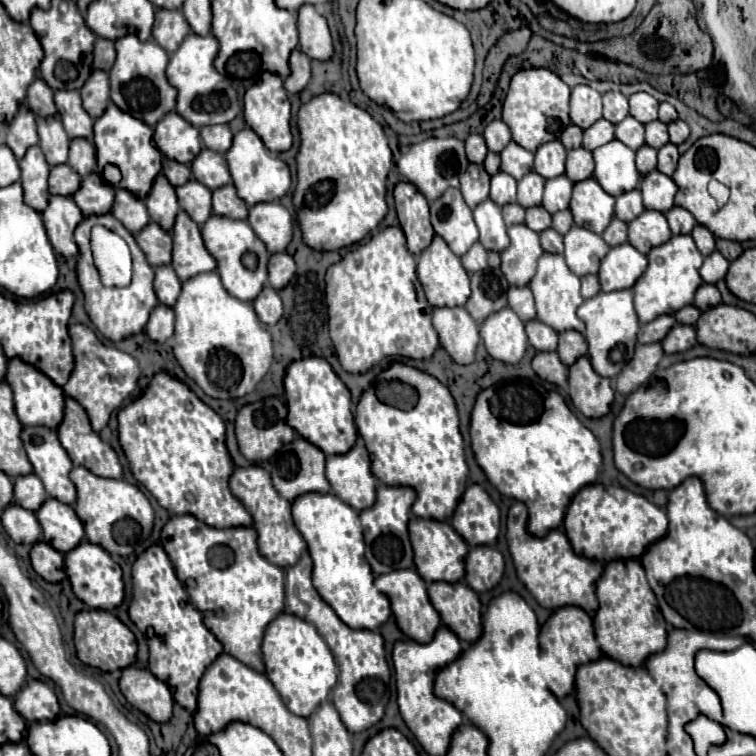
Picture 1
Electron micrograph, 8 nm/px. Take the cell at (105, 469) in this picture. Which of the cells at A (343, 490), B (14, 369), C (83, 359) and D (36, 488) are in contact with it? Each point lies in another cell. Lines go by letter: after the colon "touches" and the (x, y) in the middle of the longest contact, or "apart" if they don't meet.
A: apart
B: touches (63, 414)
C: touches (86, 413)
D: apart

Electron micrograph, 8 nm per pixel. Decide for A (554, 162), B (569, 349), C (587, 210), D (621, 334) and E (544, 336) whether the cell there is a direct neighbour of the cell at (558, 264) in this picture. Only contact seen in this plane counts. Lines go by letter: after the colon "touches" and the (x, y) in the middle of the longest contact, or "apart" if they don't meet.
A: apart
B: touches (572, 329)
C: apart
D: touches (580, 317)
E: touches (547, 324)

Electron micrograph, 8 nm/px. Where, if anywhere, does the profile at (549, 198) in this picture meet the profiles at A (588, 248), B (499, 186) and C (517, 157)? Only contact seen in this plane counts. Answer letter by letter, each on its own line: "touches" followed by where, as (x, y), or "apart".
A: apart
B: apart
C: apart

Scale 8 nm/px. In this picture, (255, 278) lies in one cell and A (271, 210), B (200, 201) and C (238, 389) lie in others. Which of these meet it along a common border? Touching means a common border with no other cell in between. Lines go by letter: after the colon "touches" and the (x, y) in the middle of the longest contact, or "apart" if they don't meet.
A: touches (258, 236)
B: touches (206, 219)
C: touches (228, 291)

